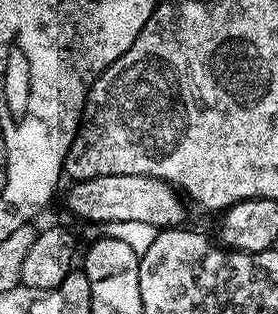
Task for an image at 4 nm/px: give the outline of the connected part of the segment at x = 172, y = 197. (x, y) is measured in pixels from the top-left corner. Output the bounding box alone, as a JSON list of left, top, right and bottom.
[68,176,185,228]

